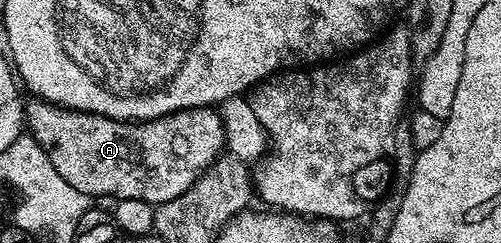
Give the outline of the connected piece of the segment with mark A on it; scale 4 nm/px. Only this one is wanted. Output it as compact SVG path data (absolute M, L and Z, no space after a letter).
M29 102L26 107L27 130L36 138L38 145L42 145L46 157L50 157L50 165L54 165L54 169L58 169L58 177L62 177L62 181L66 181L66 185L78 189L81 197L101 195L102 198L110 199L110 201L133 198L135 201L144 201L153 205L174 201L174 197L186 193L186 189L190 189L190 185L194 185L194 181L200 177L200 174L211 165L226 147L224 126L220 120L220 114L212 107L191 107L185 111L175 111L173 115L164 115L160 119L145 119L138 123L129 123L123 119L108 119L106 116L96 115L92 111L74 111L67 107L60 107L57 103L32 102L36 103L31 104Z

